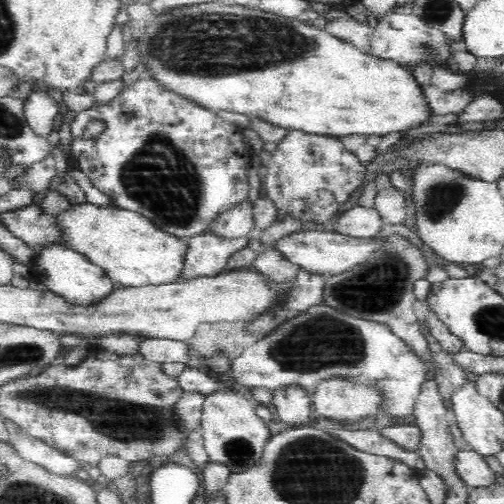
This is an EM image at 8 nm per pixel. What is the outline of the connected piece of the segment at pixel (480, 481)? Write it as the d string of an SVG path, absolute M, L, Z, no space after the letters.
M474 450L459 452L457 468L462 481L472 491L502 486L498 484L495 473L486 462L486 458Z

